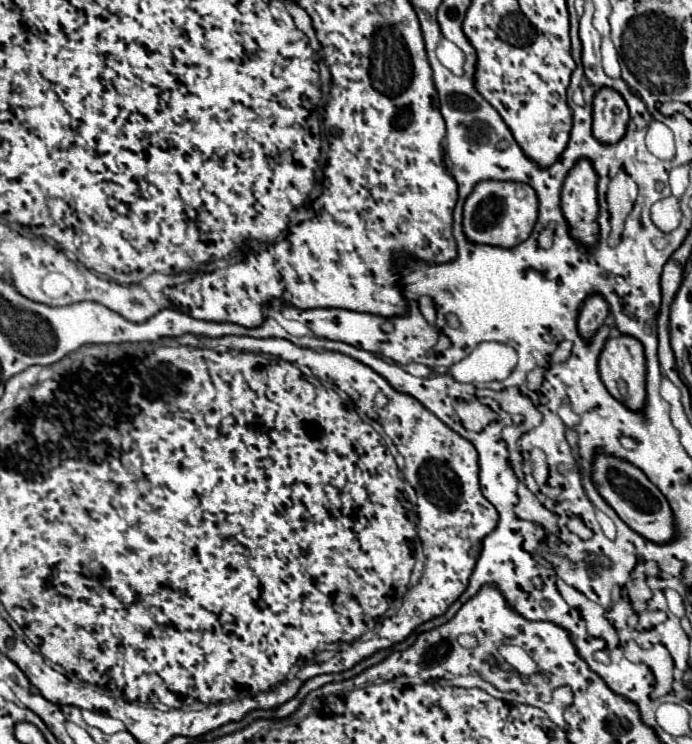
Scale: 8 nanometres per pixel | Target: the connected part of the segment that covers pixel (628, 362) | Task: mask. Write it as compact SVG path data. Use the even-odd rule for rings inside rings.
M618 335L618 337L610 337L600 353L598 359L598 369L600 369L600 377L606 385L606 389L620 399L622 403L626 403L630 409L638 411L644 403L646 391L644 391L644 379L646 379L646 357L644 357L644 347L636 337L630 335ZM620 381L624 381L626 385L626 393L620 393Z

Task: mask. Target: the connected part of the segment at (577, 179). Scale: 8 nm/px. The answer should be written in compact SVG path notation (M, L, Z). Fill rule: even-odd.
M580 159L562 185L562 213L570 223L572 237L582 245L594 245L598 239L596 185L598 175L588 159Z

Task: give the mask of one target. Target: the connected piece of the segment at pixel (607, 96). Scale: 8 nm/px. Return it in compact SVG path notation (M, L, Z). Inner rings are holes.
M602 87L592 101L594 137L602 143L614 143L624 137L628 123L628 105L622 95L610 87Z

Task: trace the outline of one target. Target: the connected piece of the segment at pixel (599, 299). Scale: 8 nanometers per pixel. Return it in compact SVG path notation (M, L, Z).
M592 293L582 309L580 309L580 317L578 317L578 331L582 337L592 337L596 333L596 329L604 323L608 315L608 303L600 293Z

